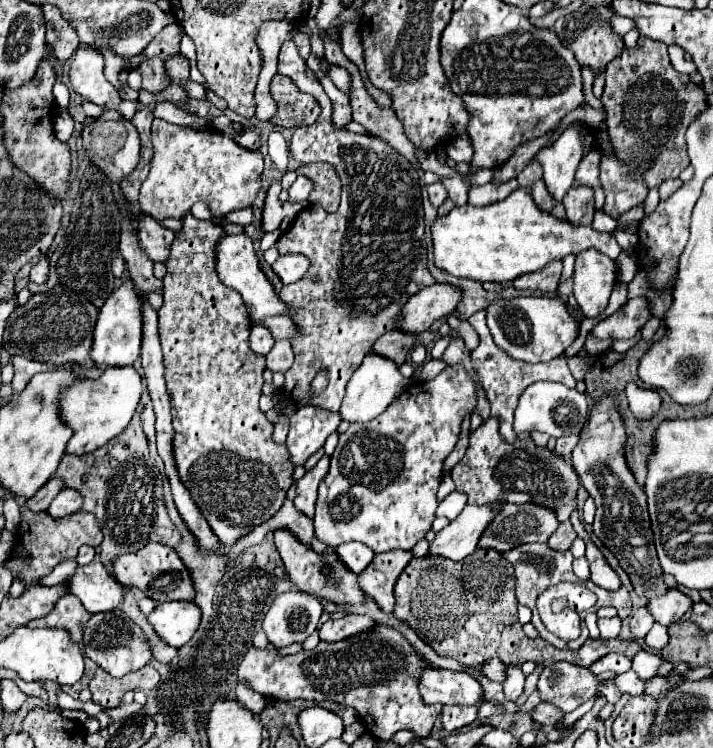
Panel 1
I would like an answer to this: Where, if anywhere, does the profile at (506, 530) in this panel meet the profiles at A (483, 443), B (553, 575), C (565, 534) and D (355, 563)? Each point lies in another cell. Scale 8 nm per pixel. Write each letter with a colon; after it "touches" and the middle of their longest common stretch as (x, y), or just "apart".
A: touches (536, 505)
B: touches (524, 543)
C: touches (552, 532)
D: apart

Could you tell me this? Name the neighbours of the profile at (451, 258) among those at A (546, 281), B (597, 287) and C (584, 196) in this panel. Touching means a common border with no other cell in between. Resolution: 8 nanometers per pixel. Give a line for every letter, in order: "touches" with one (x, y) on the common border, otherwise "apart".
A: touches (535, 271)
B: touches (598, 251)
C: touches (576, 225)

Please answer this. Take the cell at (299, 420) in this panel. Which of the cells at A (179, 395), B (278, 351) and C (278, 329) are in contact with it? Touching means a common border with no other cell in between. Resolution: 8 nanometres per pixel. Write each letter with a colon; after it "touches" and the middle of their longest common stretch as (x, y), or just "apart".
A: touches (288, 455)
B: apart
C: apart

